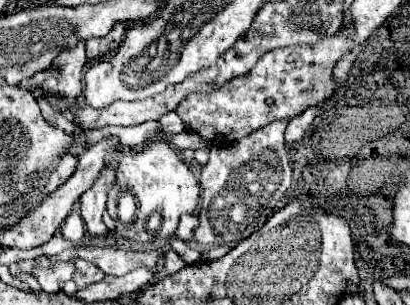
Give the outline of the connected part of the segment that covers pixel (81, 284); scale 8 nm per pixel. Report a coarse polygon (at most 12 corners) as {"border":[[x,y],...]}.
{"border":[[76,259],[74,283],[78,289],[104,279],[96,265]]}

